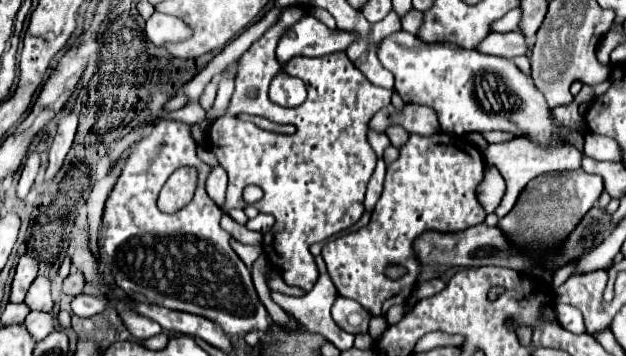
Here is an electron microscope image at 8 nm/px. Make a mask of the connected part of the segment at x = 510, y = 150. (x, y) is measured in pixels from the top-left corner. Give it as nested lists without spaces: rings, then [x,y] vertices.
[[[511,139],[507,143],[489,145],[483,151],[483,157],[485,157],[487,165],[493,165],[499,169],[499,173],[503,175],[503,179],[507,183],[507,191],[495,211],[497,217],[503,217],[505,213],[509,213],[513,209],[523,187],[537,175],[543,175],[549,171],[567,171],[567,169],[571,171],[571,169],[581,167],[581,153],[573,151],[573,147],[537,147],[537,143],[533,143],[533,139]]]

